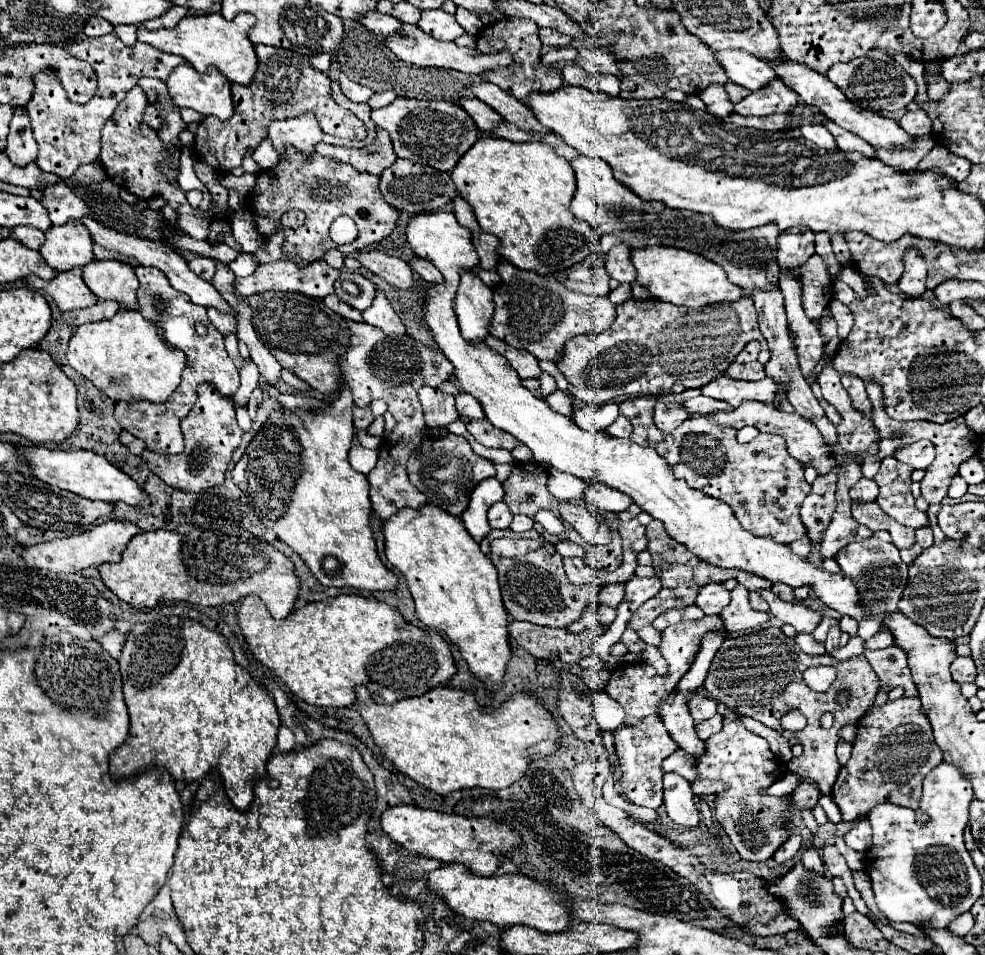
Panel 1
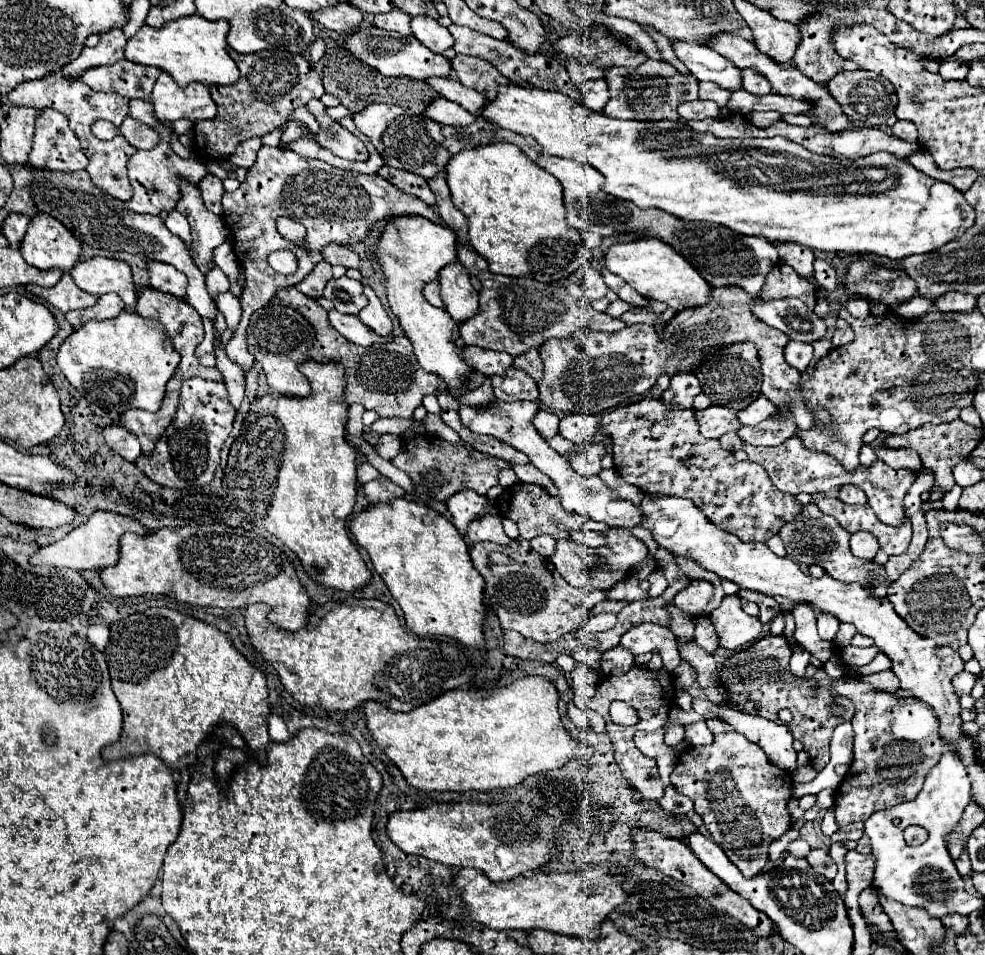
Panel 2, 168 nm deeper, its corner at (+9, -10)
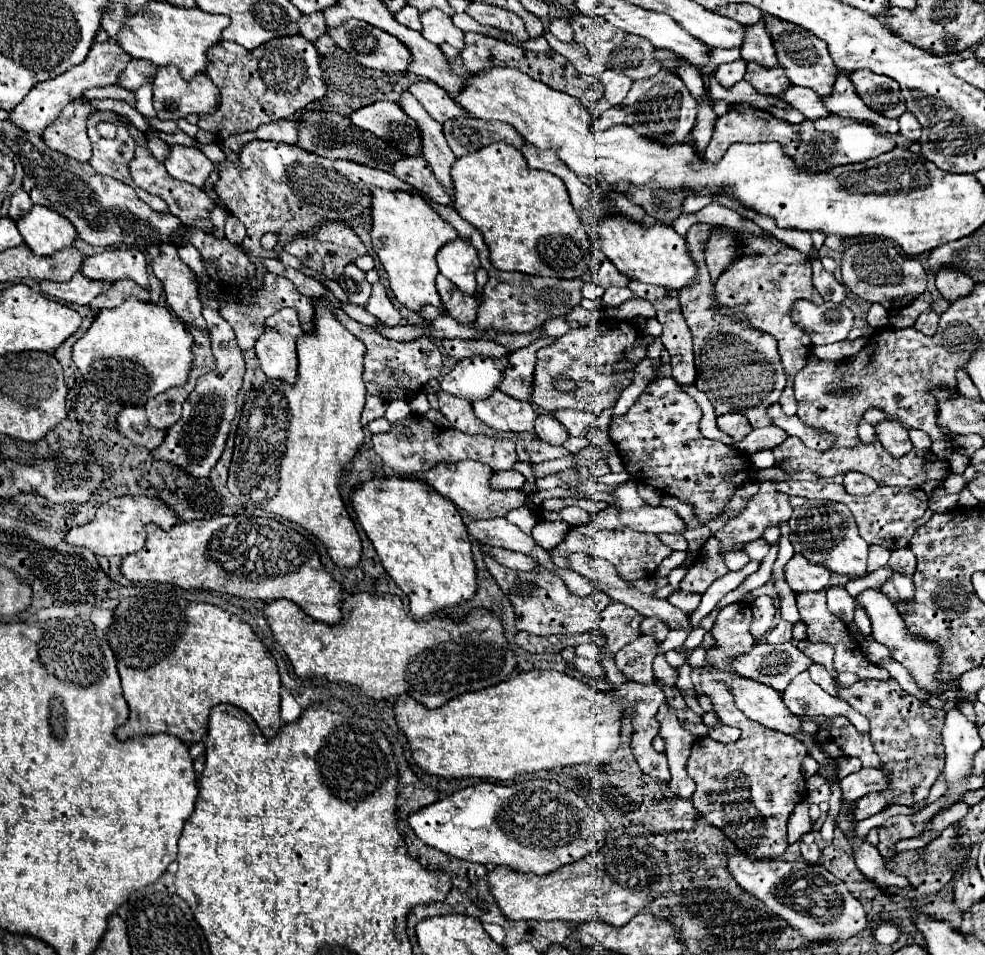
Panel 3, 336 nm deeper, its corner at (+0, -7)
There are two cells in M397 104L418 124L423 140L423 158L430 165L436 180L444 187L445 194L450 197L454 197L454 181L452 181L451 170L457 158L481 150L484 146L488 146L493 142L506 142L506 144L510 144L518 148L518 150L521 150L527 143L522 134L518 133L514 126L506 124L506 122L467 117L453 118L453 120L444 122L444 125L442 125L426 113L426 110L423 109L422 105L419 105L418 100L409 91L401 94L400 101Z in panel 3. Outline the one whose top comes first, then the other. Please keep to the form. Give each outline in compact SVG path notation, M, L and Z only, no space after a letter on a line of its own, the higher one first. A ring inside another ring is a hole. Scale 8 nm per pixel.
M409 91L401 94L397 104L418 124L423 140L423 158L430 165L436 180L444 187L445 194L454 197L451 170L457 157L446 143L443 125L429 116Z
M475 117L453 118L444 122L443 133L446 143L457 158L481 150L493 142L506 142L518 150L527 143L514 126Z

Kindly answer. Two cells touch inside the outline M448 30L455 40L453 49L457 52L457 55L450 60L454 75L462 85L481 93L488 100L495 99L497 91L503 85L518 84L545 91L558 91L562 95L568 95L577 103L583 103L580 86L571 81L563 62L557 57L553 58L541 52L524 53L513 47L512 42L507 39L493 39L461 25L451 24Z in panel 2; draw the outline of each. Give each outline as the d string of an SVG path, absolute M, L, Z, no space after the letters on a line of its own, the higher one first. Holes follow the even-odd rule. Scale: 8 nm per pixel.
M451 24L448 28L449 33L453 36L455 43L453 49L457 54L469 55L471 57L479 57L487 61L501 73L502 77L509 79L510 84L518 84L521 86L535 87L545 91L558 91L562 95L568 95L570 99L574 99L577 103L583 103L582 92L580 86L575 85L569 78L567 70L565 70L563 62L557 57L550 57L543 53L524 53L520 49L513 47L509 40L493 39L483 33L474 31L461 25Z
M457 54L450 61L458 81L465 87L481 93L488 100L495 99L497 91L503 85L510 84L509 79L502 77L491 63L479 57Z

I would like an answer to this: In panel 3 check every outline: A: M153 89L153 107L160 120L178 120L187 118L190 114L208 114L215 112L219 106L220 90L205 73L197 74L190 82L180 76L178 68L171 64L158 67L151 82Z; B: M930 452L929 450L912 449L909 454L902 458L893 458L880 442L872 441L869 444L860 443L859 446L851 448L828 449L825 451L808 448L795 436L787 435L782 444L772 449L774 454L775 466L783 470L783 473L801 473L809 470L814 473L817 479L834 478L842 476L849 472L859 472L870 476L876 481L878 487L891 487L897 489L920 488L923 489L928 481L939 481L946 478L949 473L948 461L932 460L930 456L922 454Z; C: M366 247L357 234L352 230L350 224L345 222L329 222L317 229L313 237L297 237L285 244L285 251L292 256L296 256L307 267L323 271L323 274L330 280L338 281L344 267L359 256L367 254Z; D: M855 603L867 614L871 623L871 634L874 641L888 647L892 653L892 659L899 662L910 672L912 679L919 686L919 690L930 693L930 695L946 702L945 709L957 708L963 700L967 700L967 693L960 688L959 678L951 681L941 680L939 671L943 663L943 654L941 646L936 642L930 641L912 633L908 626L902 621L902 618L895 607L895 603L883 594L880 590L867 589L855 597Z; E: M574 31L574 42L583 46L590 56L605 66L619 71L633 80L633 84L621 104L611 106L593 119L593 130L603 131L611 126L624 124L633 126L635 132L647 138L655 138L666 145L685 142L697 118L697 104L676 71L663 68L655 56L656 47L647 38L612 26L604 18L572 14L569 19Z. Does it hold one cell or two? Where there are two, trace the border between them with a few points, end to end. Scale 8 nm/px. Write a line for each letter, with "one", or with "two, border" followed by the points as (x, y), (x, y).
A: one
B: one
C: one
D: one
E: two, border (662, 68), (648, 77), (633, 80)

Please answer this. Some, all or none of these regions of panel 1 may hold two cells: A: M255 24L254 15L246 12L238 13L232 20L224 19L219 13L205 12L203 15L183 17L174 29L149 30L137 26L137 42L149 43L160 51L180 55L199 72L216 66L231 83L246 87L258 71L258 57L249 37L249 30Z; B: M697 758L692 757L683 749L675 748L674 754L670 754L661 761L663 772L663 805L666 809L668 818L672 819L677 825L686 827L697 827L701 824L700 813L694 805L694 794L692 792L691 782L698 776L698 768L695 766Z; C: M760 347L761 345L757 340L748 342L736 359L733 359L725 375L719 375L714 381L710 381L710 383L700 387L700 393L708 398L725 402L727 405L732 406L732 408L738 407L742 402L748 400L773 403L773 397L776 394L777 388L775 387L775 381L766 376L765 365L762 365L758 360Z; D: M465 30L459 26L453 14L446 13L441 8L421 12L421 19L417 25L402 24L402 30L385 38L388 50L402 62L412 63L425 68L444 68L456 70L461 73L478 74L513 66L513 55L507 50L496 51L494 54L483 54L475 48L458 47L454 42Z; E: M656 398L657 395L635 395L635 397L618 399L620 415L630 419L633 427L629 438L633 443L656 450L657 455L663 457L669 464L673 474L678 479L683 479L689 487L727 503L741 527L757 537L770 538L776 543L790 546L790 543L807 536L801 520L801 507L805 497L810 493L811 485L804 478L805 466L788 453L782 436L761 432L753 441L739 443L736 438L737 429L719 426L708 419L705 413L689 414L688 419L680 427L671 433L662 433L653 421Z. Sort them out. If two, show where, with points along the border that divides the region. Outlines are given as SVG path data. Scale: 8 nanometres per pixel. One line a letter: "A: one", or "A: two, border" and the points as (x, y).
A: one
B: two, border (665, 772), (672, 771), (690, 782)
C: two, border (725, 375), (746, 380), (757, 380), (766, 376)
D: two, border (417, 26), (435, 38), (451, 40), (453, 42)
E: one

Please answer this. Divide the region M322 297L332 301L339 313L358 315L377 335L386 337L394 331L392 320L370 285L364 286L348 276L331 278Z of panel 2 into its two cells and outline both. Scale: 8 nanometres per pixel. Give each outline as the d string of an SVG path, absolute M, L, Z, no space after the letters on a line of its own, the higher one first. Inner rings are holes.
M348 276L331 278L327 283L322 297L334 304L334 309L341 314L358 315L359 311L367 305L364 285L360 281Z
M365 285L363 293L367 297L368 303L359 311L358 317L365 323L365 326L370 327L372 332L377 333L377 335L382 337L391 335L394 331L394 325L379 297L375 294L375 290L370 285Z

